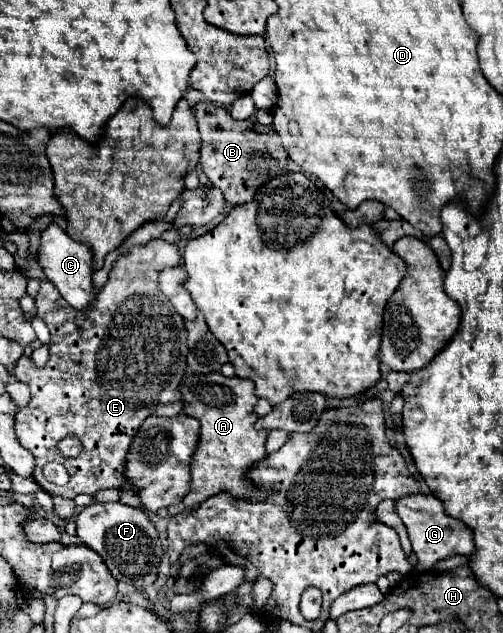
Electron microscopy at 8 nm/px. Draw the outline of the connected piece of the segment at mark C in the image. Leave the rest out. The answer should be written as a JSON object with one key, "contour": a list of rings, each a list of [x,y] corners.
{"contour":[[[48,224],[42,230],[38,244],[38,264],[46,274],[46,278],[58,288],[58,292],[70,306],[84,310],[96,298],[96,290],[92,288],[94,270],[92,270],[90,248],[84,244],[76,244],[58,224]]]}

